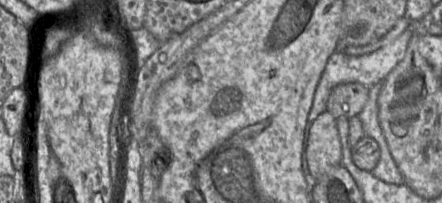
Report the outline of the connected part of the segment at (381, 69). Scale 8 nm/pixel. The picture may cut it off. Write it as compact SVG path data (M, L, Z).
M411 25L393 42L385 45L384 47L373 51L369 54L362 55L349 55L344 51L334 52L328 59L324 71L320 77L318 85L316 87L311 109L308 114L307 124L304 131L303 148L302 148L302 170L306 177L306 180L312 180L309 173L309 168L306 160L306 146L309 136L309 129L312 122L323 112L326 111L326 105L328 97L332 89L343 83L359 83L366 87L371 87L377 83L382 83L384 78L390 73L390 71L404 58L407 49L407 42L409 42L412 34L414 33L413 26Z

